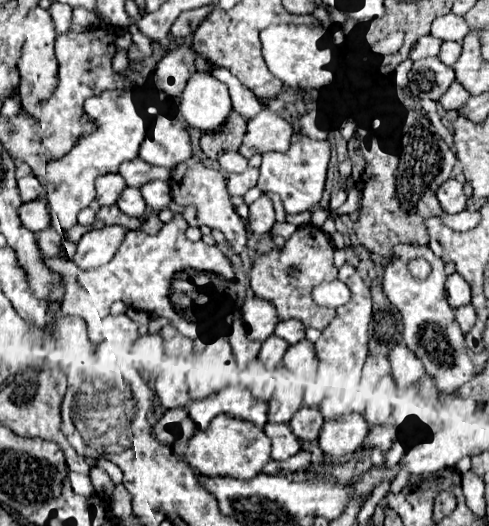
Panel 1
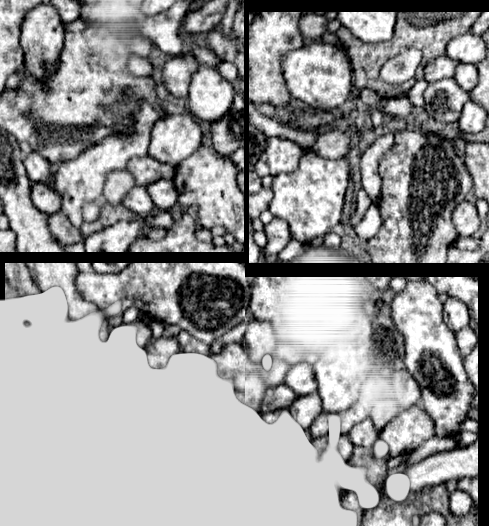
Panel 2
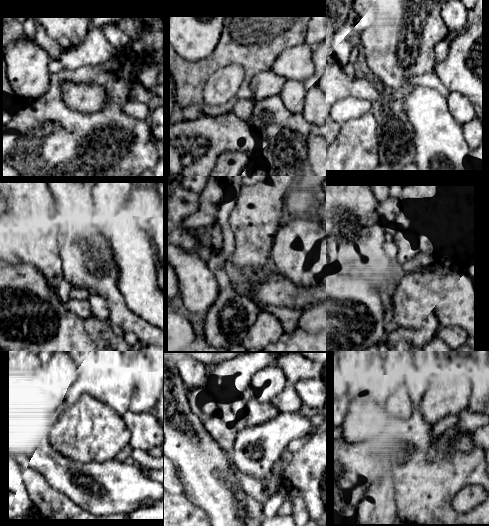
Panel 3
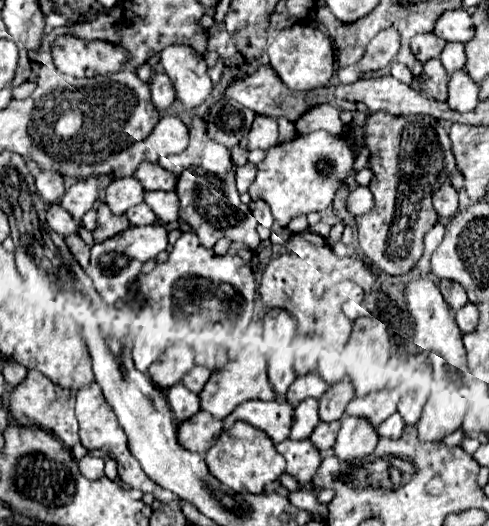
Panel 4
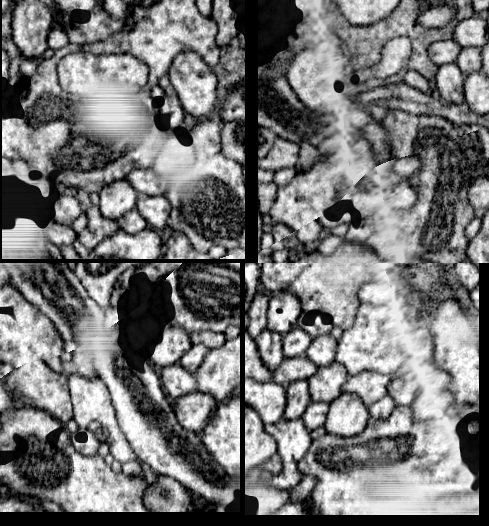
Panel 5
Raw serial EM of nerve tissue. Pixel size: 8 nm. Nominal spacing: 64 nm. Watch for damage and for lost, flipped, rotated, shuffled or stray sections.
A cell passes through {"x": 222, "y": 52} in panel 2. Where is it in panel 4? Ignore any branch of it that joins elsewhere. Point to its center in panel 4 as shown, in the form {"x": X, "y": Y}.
{"x": 249, "y": 20}

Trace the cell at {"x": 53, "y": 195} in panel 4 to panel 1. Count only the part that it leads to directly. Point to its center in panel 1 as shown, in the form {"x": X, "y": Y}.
{"x": 31, "y": 189}

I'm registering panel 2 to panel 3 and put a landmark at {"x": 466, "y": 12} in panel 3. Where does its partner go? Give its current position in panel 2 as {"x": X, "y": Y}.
{"x": 477, "y": 218}

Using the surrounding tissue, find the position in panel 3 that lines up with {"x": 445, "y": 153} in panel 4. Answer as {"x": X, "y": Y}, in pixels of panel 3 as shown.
{"x": 304, "y": 165}

